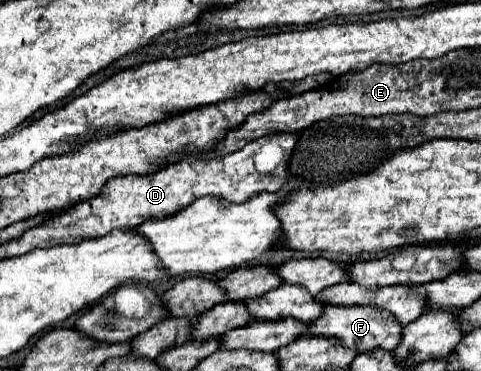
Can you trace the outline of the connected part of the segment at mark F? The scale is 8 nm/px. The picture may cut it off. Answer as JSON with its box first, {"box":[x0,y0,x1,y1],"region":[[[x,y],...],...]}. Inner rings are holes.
{"box":[309,307,403,351],"region":[[[325,307],[323,315],[309,325],[309,335],[325,335],[337,337],[341,343],[355,351],[371,351],[371,349],[387,349],[393,351],[397,343],[401,343],[403,327],[389,315],[389,311],[381,311],[379,307]]]}

